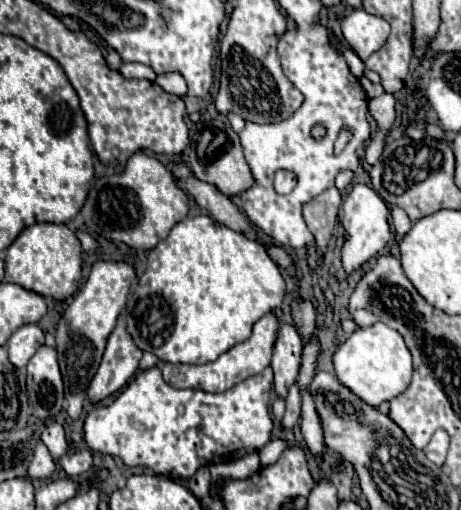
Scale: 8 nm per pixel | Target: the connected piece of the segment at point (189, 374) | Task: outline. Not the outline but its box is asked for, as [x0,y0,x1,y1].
[161,314,279,392]

